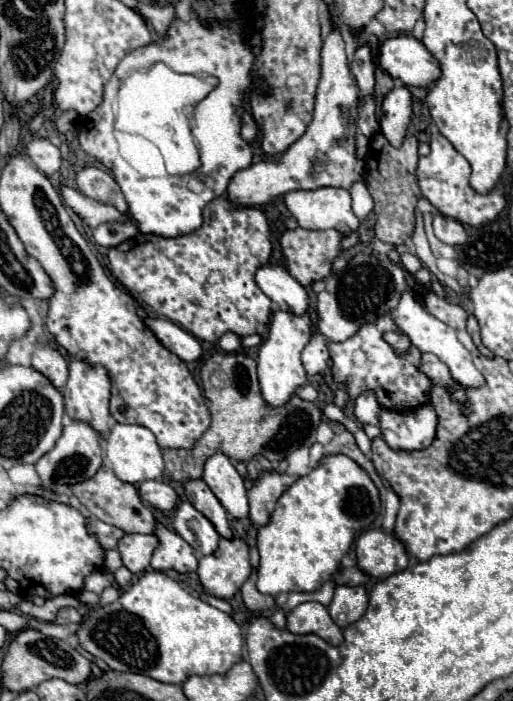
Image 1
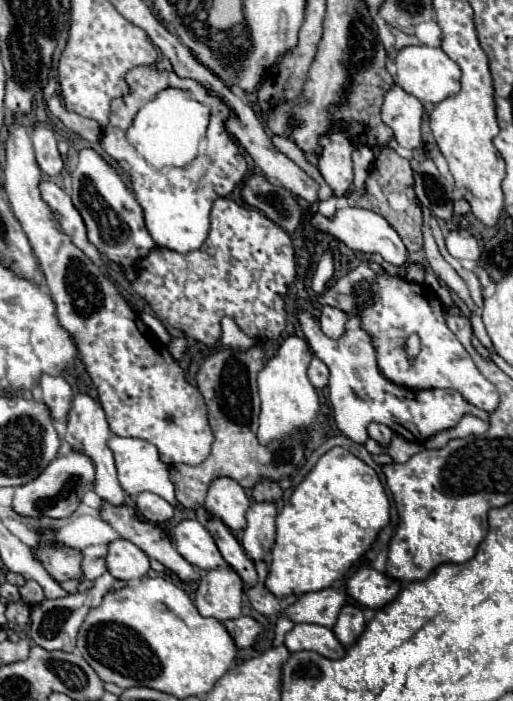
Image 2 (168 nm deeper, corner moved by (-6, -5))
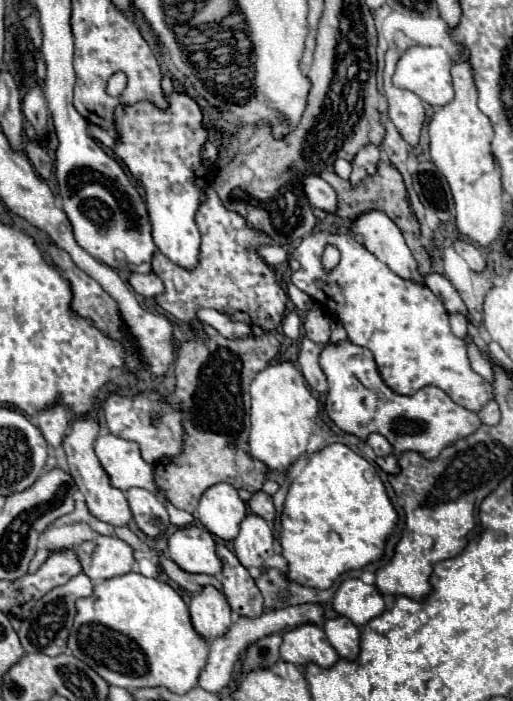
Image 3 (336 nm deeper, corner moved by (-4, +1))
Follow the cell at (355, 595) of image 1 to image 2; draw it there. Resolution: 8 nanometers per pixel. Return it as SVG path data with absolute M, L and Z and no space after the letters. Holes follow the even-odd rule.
M348 604L348 606L342 608L342 612L340 612L340 616L338 616L332 632L336 634L338 642L344 648L348 648L348 646L352 646L358 640L358 636L364 630L364 626L366 626L366 620L362 616L362 610L358 606Z

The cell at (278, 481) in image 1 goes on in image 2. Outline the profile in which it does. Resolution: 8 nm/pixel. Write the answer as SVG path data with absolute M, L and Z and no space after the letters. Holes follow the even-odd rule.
M252 502L246 522L248 526L242 534L242 548L252 562L262 562L272 552L276 538L276 504Z

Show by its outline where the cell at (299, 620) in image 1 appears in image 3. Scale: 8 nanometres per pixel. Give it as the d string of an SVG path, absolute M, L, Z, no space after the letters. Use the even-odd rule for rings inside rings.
M302 624L282 634L280 658L296 666L316 662L322 668L330 668L340 656L328 642L324 630L316 624Z

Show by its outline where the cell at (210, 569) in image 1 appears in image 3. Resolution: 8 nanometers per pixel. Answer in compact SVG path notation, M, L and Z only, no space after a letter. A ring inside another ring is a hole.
M210 584L192 596L190 616L196 632L206 640L222 636L232 624L232 608L228 608L224 592Z

